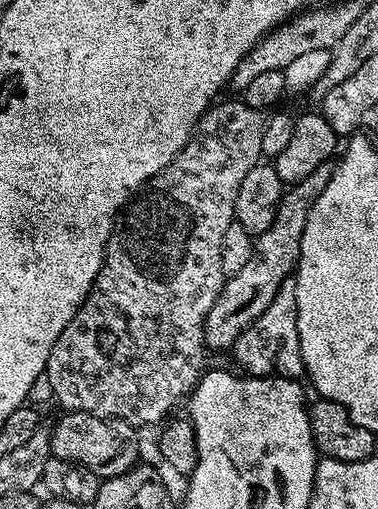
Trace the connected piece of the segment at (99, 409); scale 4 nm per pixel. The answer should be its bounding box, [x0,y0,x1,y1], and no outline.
[44,100,260,428]

